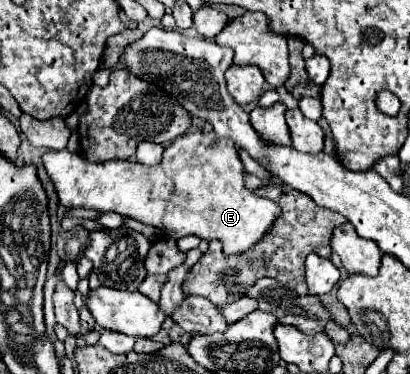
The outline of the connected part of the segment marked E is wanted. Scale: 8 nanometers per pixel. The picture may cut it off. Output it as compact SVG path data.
M188 132L164 148L158 166L144 166L128 160L102 164L88 162L82 154L68 150L44 154L60 204L68 208L94 208L116 212L150 224L170 238L194 234L202 240L222 240L224 254L242 254L254 246L280 216L280 206L244 188L244 164L228 138L214 138L214 132Z

